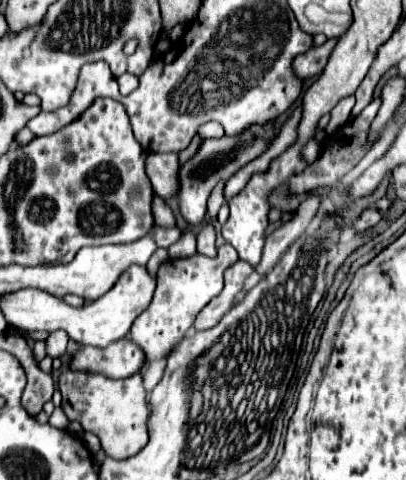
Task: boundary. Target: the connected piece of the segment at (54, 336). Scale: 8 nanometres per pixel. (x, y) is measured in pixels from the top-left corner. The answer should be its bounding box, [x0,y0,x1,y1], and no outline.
[46,330,68,358]

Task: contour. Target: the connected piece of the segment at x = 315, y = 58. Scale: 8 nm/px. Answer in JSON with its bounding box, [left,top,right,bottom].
[294,38,338,78]

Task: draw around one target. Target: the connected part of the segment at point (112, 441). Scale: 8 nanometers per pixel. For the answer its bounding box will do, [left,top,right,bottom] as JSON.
[60,372,148,460]

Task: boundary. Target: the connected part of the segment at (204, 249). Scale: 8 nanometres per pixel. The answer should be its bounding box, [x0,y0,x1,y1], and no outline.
[198,222,216,256]

